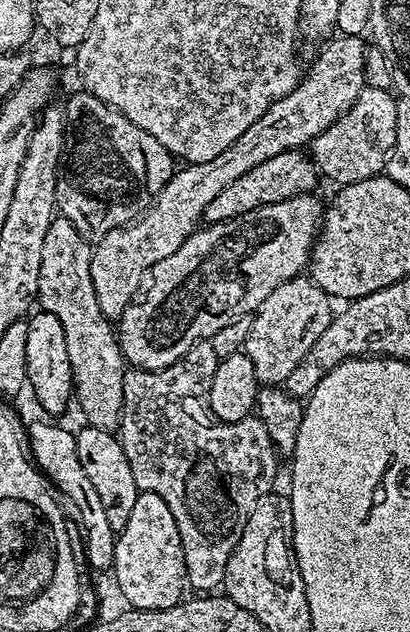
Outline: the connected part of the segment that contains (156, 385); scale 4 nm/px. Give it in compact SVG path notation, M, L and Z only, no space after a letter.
M200 341L165 369L132 370L130 381L123 384L123 394L131 397L135 391L135 400L124 402L117 432L125 457L129 457L129 469L133 469L133 481L137 481L140 491L157 493L157 497L169 505L169 513L173 513L173 521L177 521L177 533L181 533L187 582L199 593L214 592L222 584L229 557L233 557L241 541L241 533L245 533L249 513L257 509L257 501L261 501L264 495L272 494L274 487L271 486L275 483L281 462L279 452L262 425L255 427L255 435L239 435L240 424L221 421L213 413L209 405L209 389L218 364L219 358L217 353L213 353L213 345L209 341Z

